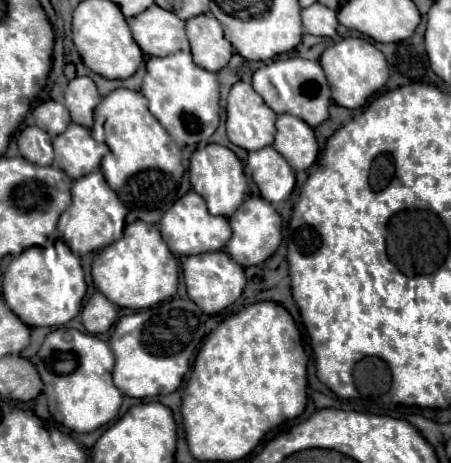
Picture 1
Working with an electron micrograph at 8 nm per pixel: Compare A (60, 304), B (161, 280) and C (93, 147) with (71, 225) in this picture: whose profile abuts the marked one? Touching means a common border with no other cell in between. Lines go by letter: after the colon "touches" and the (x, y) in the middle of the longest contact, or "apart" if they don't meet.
A: touches (68, 246)
B: touches (113, 241)
C: touches (86, 174)

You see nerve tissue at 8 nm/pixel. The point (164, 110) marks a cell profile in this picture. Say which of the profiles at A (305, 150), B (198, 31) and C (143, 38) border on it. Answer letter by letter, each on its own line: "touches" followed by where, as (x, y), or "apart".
A: apart
B: touches (199, 65)
C: touches (168, 54)

